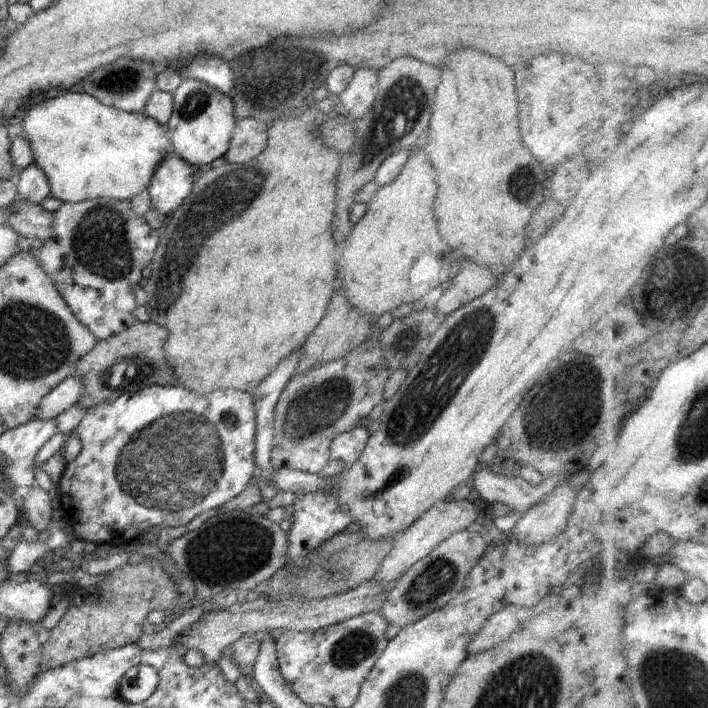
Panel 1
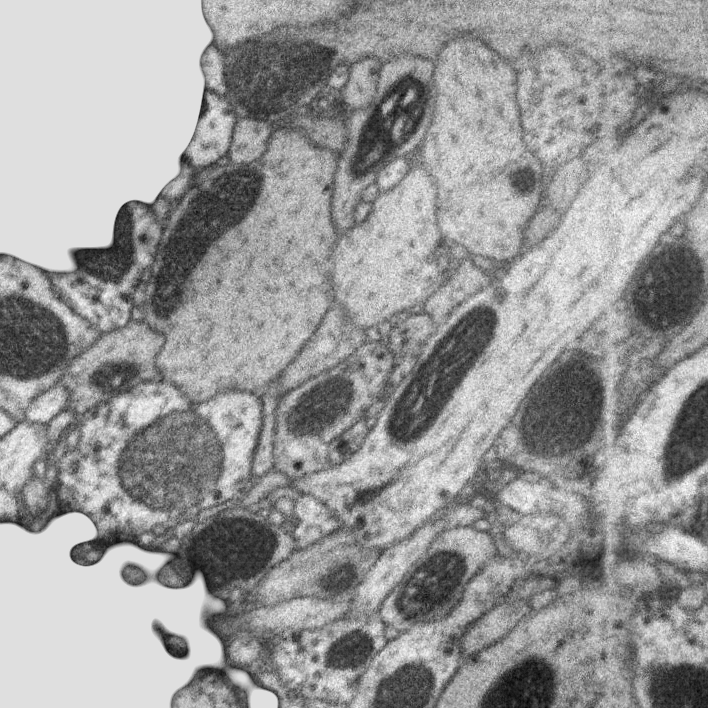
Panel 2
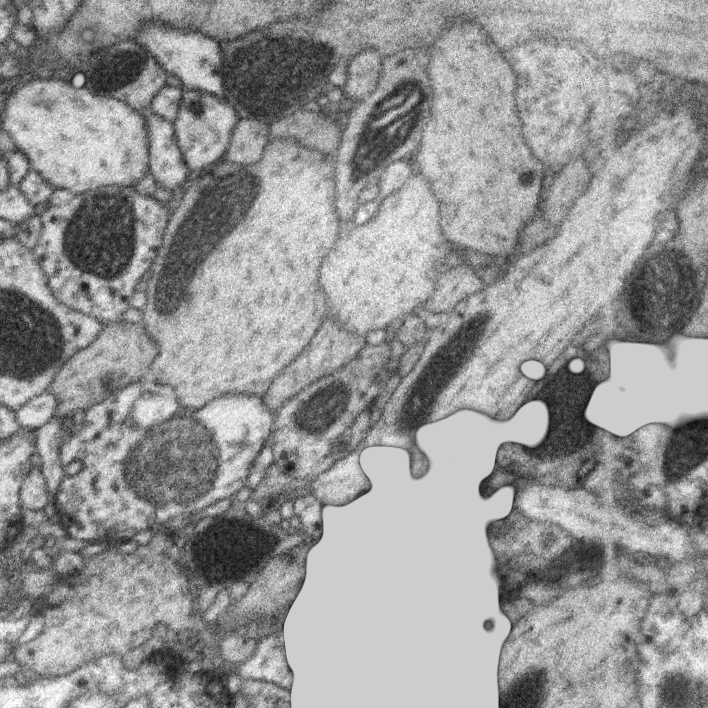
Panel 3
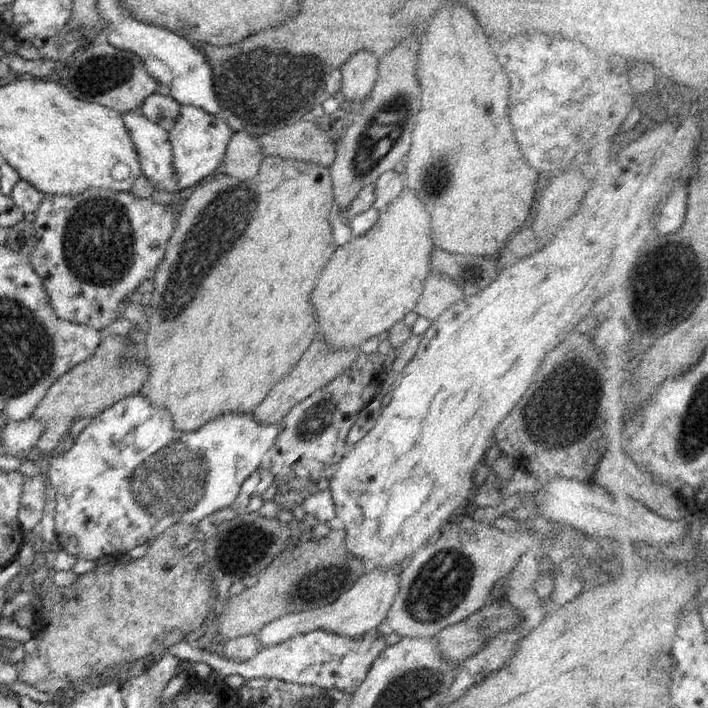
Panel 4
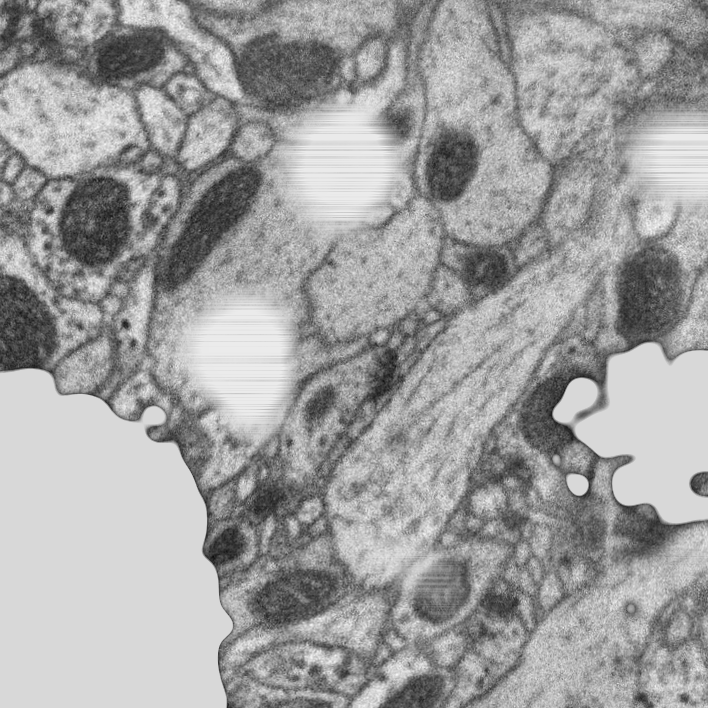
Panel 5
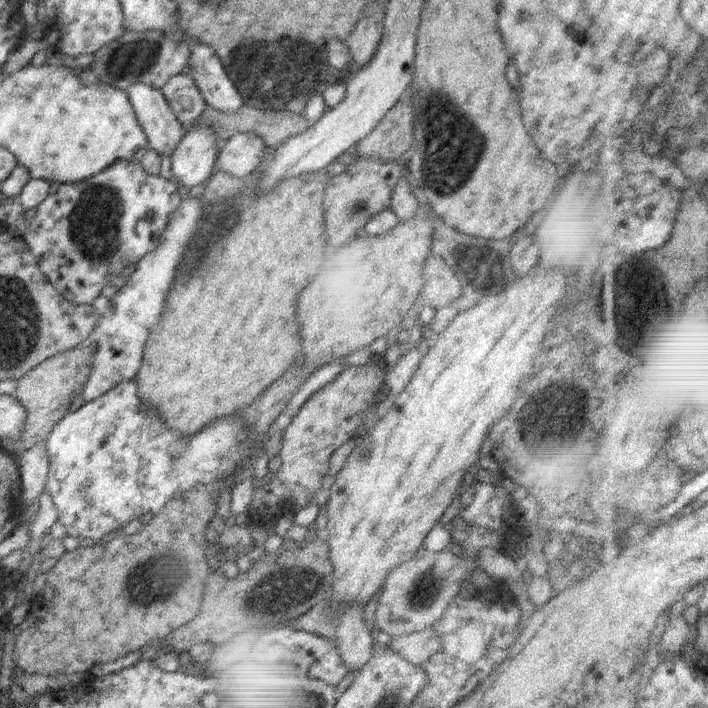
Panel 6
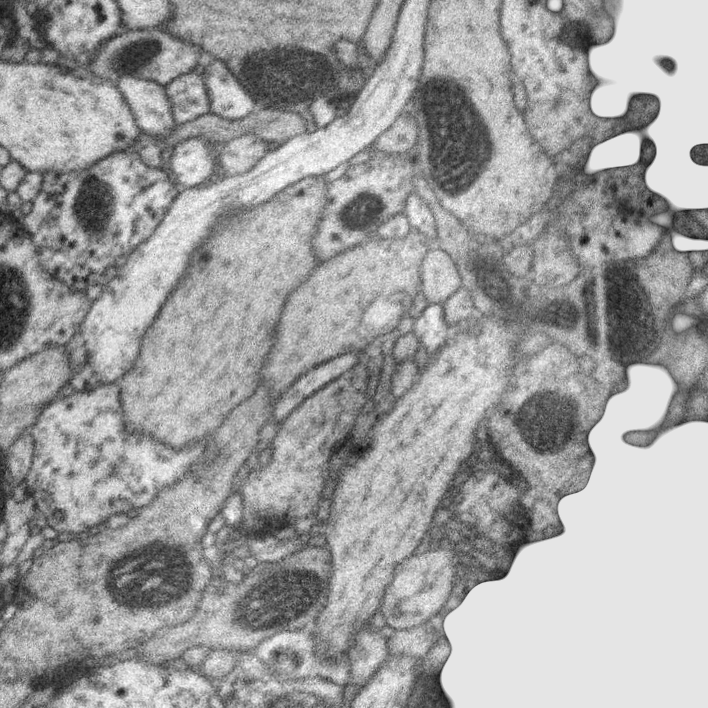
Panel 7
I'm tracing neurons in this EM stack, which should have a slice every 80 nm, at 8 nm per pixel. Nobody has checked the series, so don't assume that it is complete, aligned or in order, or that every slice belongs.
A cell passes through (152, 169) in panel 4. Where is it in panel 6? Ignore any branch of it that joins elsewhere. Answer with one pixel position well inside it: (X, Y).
(164, 131)

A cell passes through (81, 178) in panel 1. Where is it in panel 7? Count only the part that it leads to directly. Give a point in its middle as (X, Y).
(48, 120)

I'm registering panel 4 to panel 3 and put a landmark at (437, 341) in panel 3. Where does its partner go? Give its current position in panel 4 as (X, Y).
(425, 347)

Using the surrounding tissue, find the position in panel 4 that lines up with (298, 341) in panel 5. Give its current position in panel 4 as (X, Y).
(296, 363)

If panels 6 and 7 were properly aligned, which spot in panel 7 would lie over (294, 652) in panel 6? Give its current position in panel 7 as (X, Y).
(308, 656)

